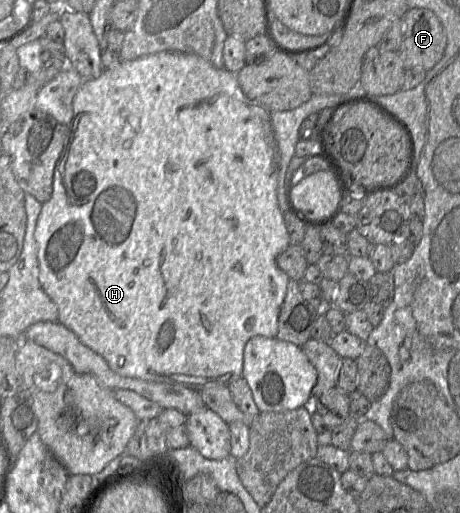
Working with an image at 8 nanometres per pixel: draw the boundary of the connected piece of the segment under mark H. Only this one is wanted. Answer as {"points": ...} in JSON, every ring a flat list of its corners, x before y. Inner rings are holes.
{"points":[[163,51,135,60,122,61,115,68,104,69,99,77,84,80,73,99,73,120,69,126,67,143,55,166,52,196,42,205,35,230,35,239,38,243,39,281,45,293,58,306,58,321,72,330,85,345,100,354,113,371,125,377,183,384,191,388,201,388,207,384,228,385,242,377,244,347,247,341,255,336,274,338,277,335,279,310,289,282,287,274,276,264,279,254,290,245,289,234,277,199,280,167,281,155,271,125,271,111,246,98,238,84,236,73,225,68,217,69,198,55]]}

